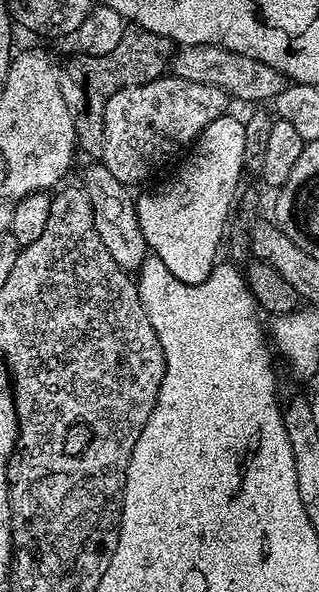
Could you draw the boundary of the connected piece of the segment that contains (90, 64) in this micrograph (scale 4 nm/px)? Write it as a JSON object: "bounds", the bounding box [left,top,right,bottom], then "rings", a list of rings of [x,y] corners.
{"bounds":[67,27,175,159],"rings":[[[136,27],[126,28],[123,39],[115,46],[115,51],[98,57],[78,56],[78,61],[67,69],[67,77],[77,81],[81,88],[81,101],[85,106],[74,112],[75,135],[77,148],[89,159],[101,159],[104,155],[104,108],[111,95],[115,95],[121,88],[139,87],[141,84],[151,83],[166,76],[170,68],[175,46],[171,39],[163,35],[155,35],[155,31],[147,31]]]}

